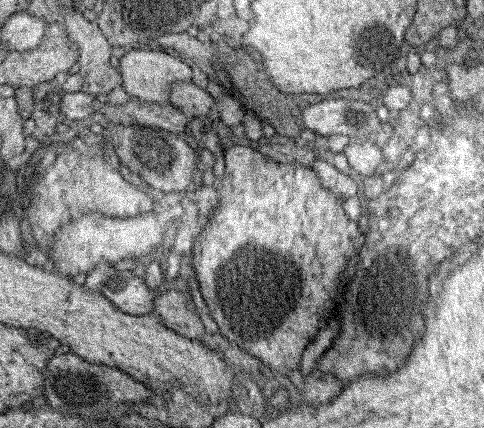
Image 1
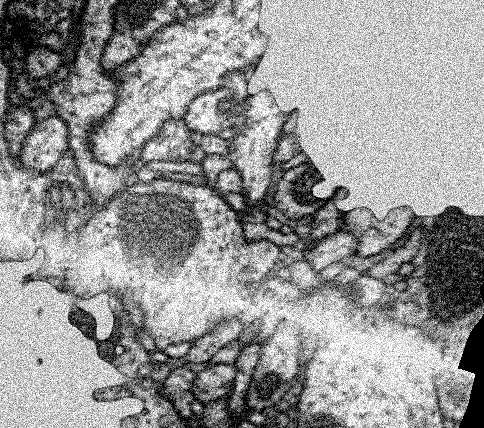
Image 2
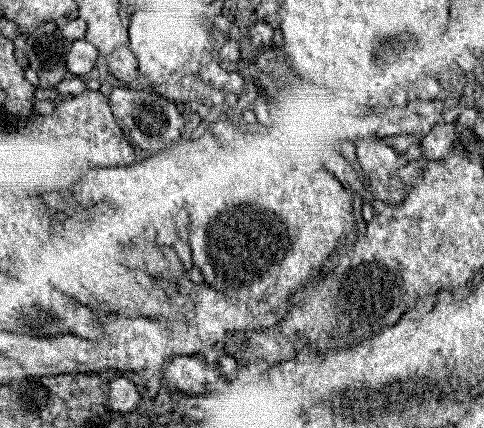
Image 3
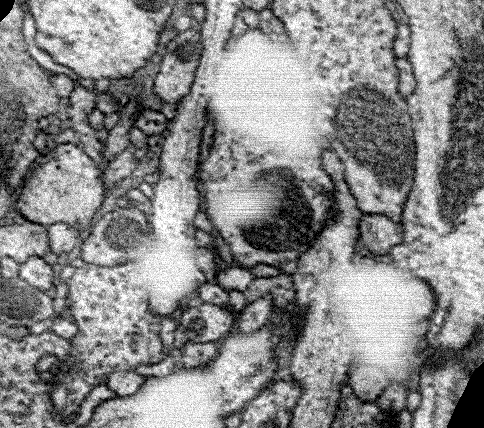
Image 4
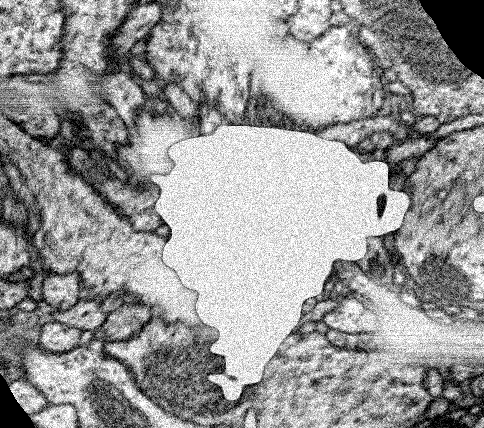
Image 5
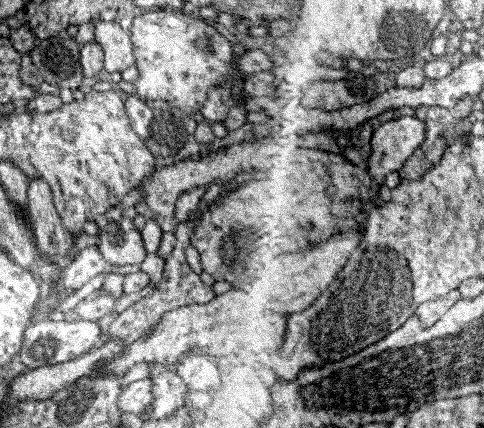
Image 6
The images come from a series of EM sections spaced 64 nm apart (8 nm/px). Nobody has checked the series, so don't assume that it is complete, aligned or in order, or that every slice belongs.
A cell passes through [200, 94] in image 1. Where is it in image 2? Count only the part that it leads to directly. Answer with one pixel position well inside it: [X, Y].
[333, 248]

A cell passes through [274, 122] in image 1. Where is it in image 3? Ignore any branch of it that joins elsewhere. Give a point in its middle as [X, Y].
[276, 78]

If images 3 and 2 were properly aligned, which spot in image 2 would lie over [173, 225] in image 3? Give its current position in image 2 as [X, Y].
[193, 169]

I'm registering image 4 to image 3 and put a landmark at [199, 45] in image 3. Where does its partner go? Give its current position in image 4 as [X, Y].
[69, 160]

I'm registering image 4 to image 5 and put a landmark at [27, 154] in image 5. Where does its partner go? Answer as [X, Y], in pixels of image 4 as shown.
[311, 400]

